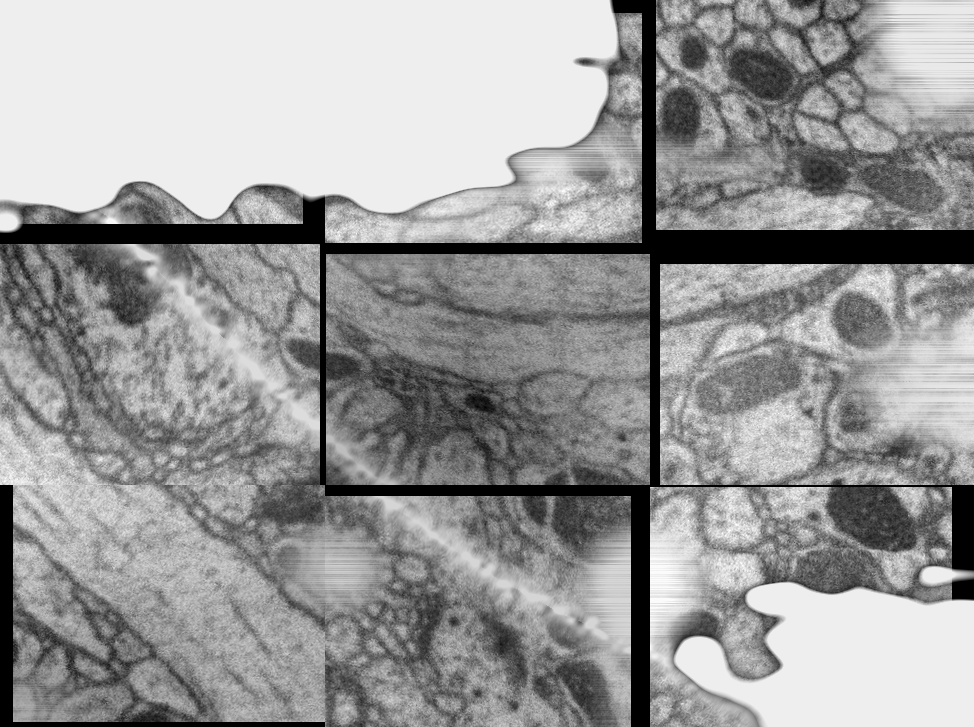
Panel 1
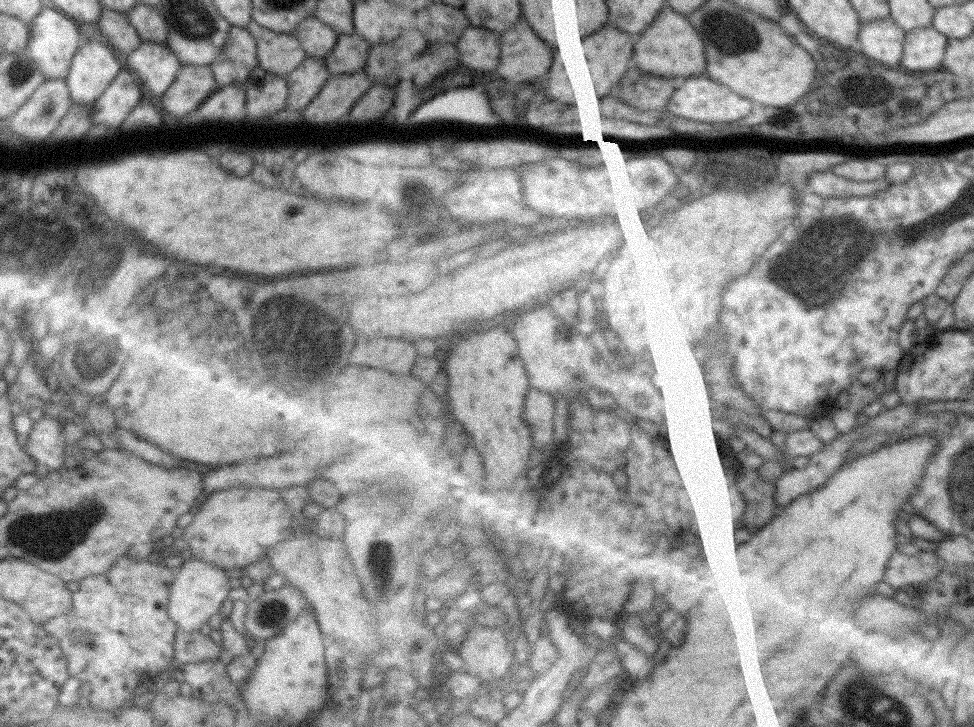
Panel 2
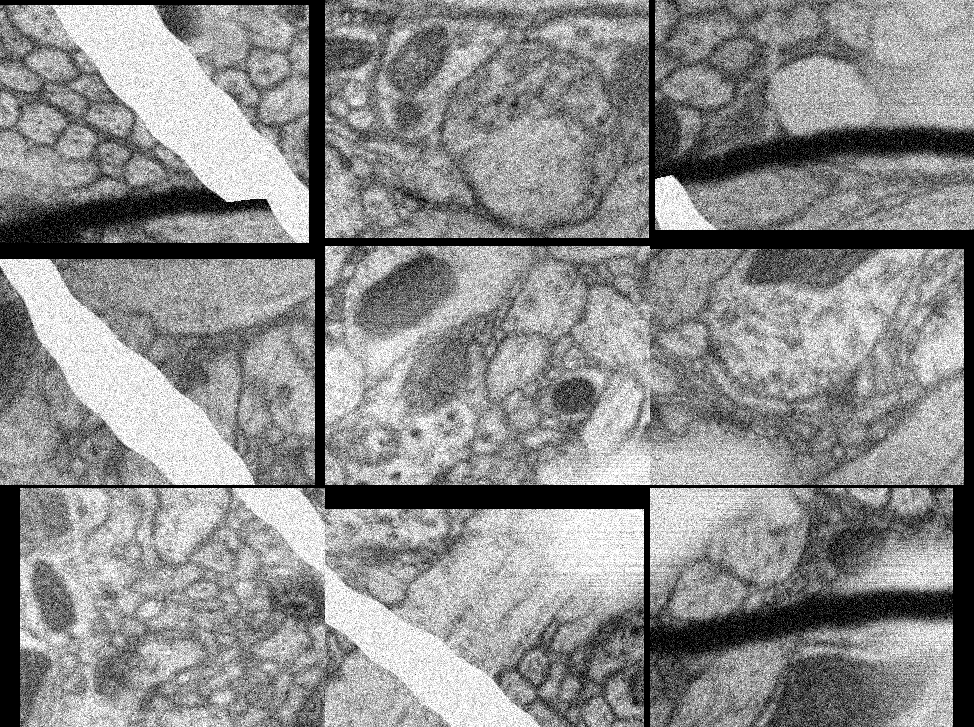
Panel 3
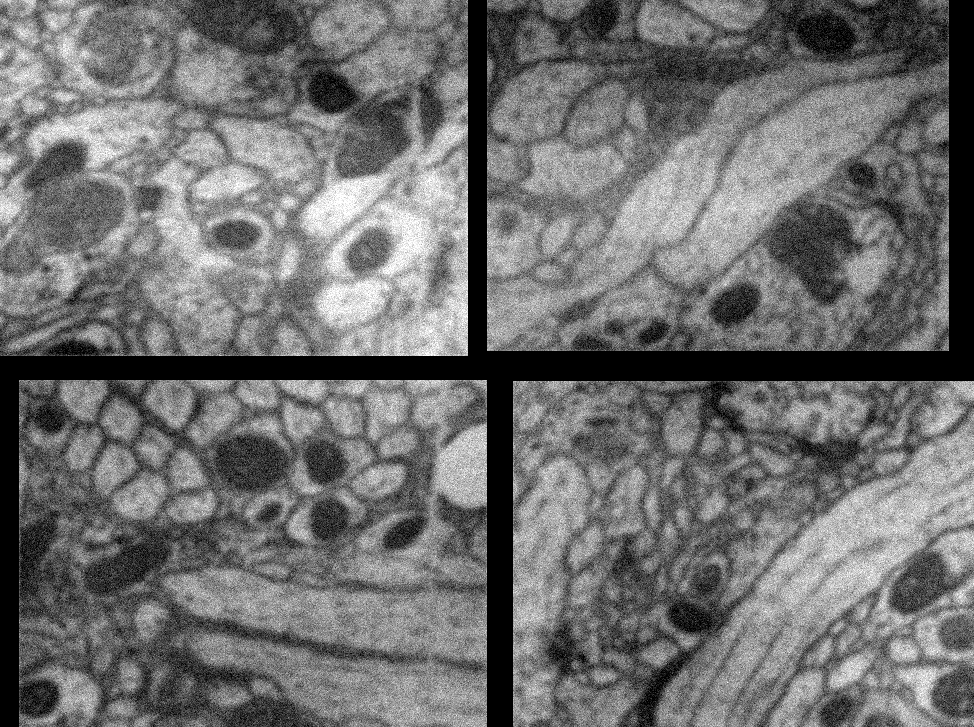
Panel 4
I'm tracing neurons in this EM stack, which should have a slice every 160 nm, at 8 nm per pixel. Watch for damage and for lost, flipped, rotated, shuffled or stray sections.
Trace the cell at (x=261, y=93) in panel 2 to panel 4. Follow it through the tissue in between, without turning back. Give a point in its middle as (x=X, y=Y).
(x=298, y=423)

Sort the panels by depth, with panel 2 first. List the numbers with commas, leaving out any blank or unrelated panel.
2, 3, 1, 4

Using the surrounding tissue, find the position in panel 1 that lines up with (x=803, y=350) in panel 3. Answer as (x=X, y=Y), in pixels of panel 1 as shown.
(x=169, y=385)

